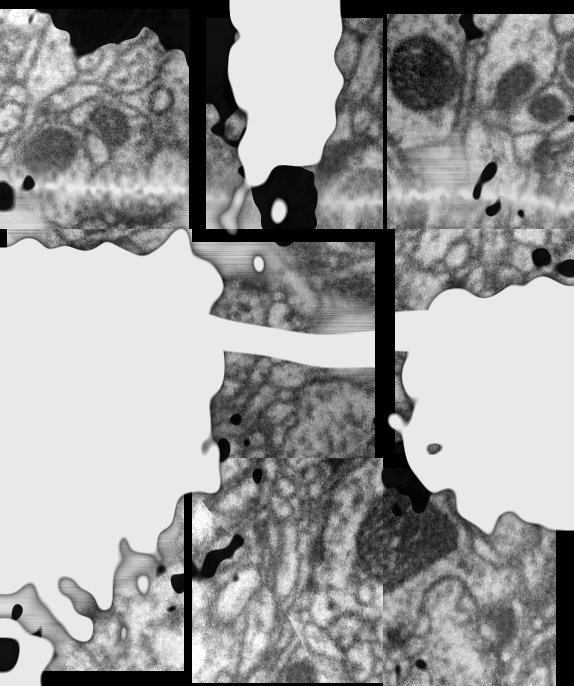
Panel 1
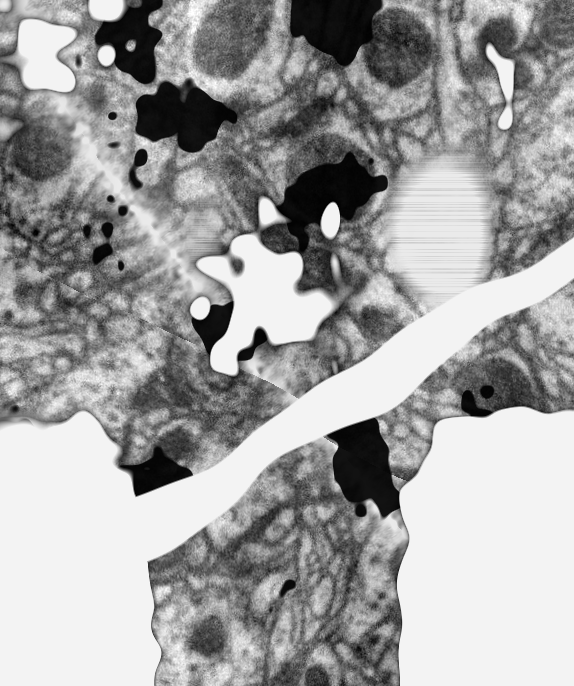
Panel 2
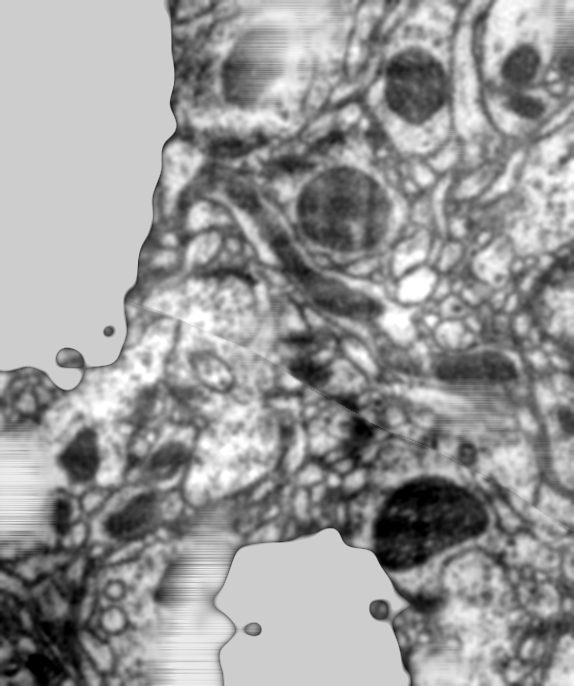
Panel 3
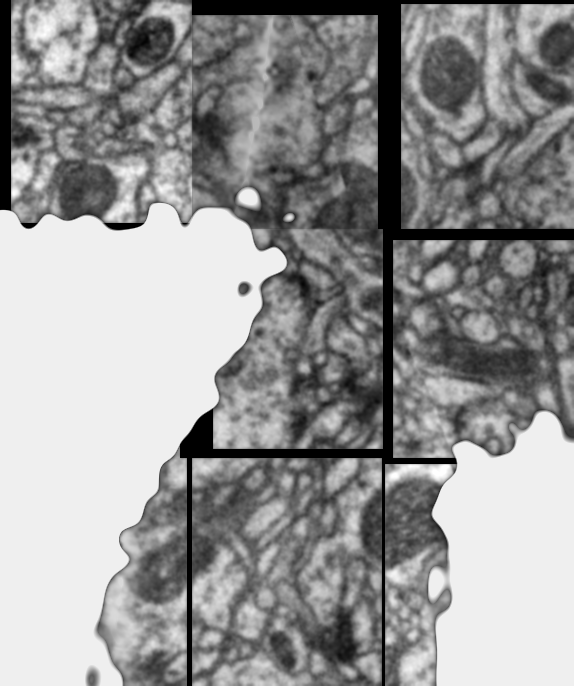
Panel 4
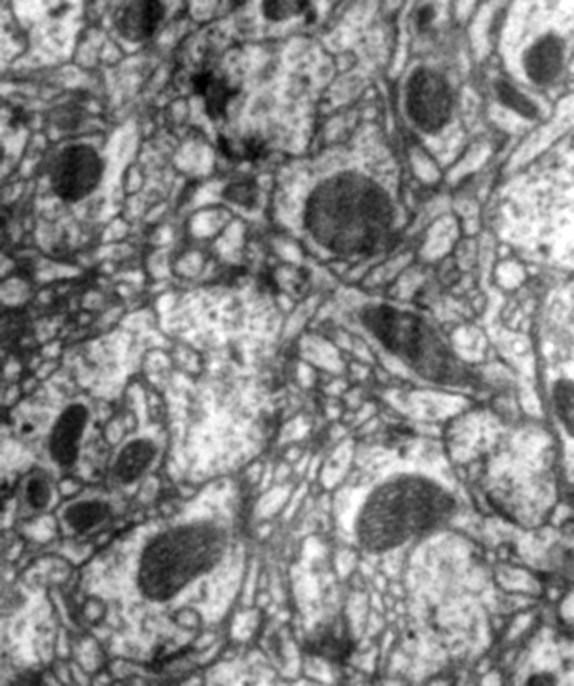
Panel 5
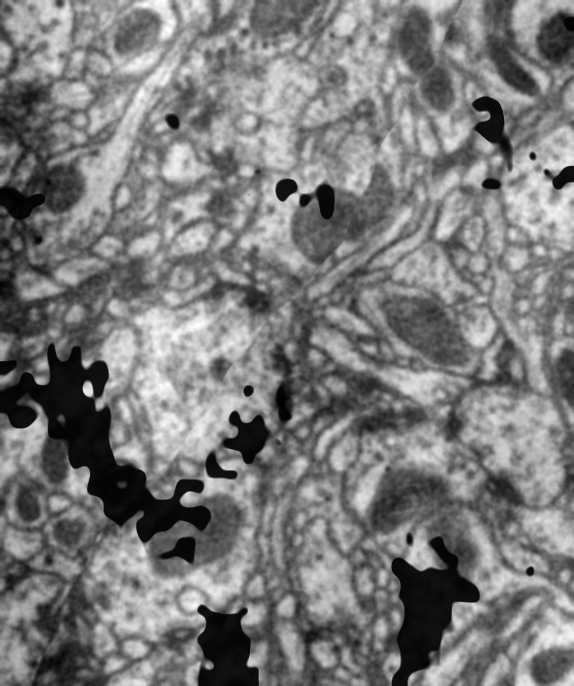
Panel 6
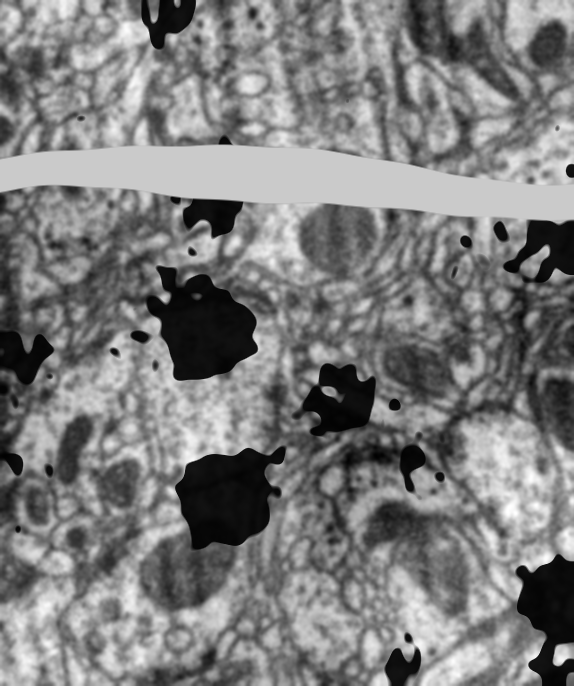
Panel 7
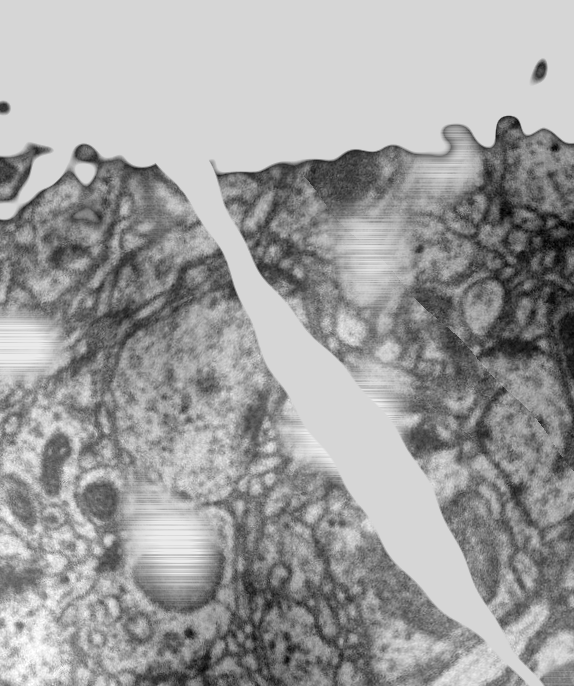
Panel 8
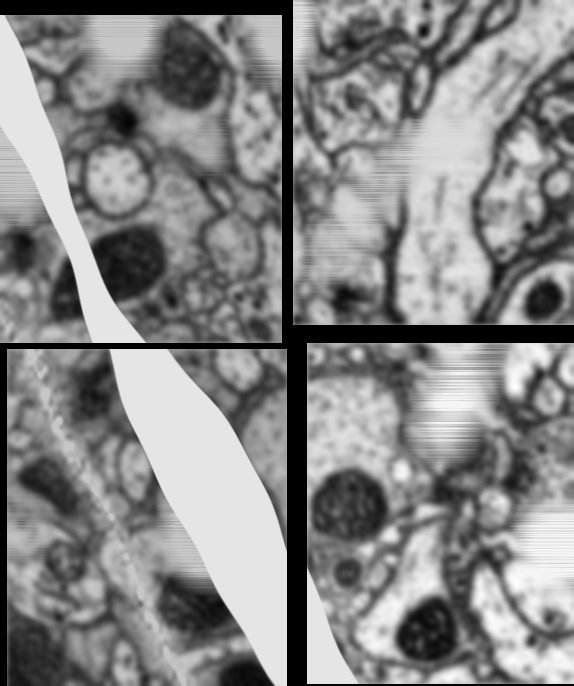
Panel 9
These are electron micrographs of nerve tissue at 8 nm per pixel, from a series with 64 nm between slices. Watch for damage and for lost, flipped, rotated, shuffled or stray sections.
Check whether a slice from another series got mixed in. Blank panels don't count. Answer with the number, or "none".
9

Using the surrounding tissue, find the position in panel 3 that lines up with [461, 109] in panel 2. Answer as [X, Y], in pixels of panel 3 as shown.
[482, 143]

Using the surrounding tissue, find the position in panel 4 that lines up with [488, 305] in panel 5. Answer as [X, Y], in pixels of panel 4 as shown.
[497, 289]

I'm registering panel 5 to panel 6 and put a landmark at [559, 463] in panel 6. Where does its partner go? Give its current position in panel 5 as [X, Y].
[549, 480]

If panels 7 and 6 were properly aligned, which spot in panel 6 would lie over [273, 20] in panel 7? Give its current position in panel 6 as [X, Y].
[264, 57]

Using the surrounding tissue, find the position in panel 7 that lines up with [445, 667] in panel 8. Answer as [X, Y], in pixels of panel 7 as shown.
[450, 646]

